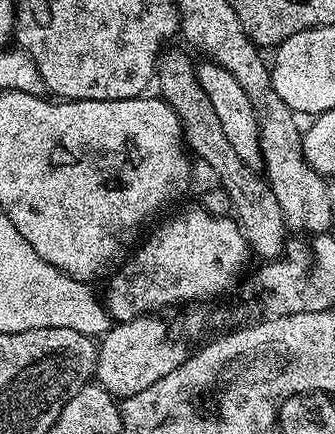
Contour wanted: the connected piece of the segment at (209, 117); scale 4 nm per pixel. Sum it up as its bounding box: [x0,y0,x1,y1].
[155,50,287,261]

